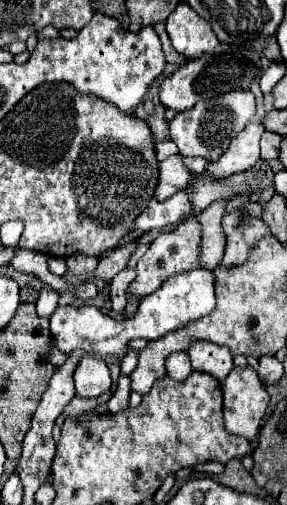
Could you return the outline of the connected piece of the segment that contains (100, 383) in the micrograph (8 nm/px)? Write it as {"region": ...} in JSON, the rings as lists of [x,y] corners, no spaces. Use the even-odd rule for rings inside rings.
{"region":[[[83,357],[75,369],[75,395],[95,399],[111,389],[109,367],[97,357]]]}

